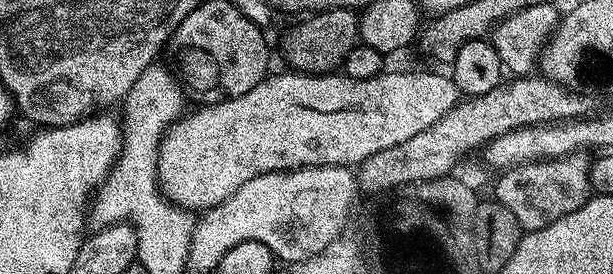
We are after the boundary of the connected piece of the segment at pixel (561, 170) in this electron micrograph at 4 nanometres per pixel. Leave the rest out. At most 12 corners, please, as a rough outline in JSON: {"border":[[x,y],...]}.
{"border":[[575,153],[510,167],[493,202],[523,232],[590,199],[591,160]]}

